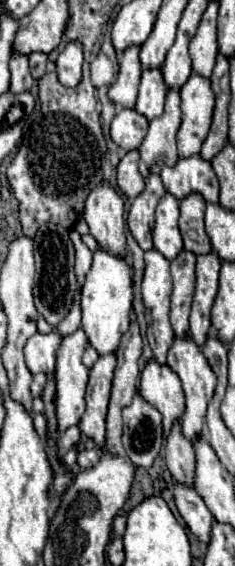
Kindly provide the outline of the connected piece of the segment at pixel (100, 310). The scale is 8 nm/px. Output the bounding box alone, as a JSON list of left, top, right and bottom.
[81,247,133,355]

